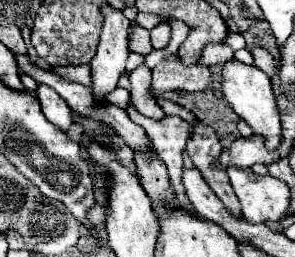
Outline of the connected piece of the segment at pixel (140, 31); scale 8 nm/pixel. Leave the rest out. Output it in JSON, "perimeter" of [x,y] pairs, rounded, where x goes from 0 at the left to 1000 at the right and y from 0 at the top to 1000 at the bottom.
{"perimeter":[[[461,101],[454,132],[447,132],[447,148],[441,148],[441,179],[434,179],[434,187],[441,187],[441,202],[468,202],[468,210],[481,210],[481,218],[508,210],[508,202],[515,202],[515,171],[508,171],[508,132],[502,132],[502,117]]]}

